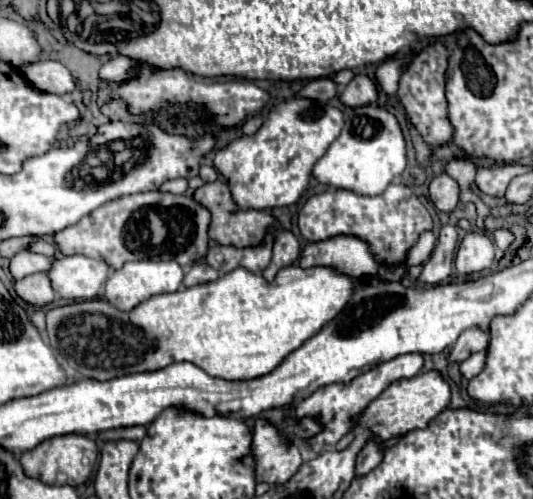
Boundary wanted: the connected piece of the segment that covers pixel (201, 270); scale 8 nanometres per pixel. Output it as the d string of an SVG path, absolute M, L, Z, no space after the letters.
M194 264L192 268L186 270L186 276L184 276L184 286L196 286L196 284L204 284L204 282L210 282L210 280L216 280L218 278L218 270L214 270L212 266L208 264Z

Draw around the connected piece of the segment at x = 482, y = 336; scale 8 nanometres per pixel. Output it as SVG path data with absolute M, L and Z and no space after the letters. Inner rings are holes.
M468 328L468 330L464 330L460 334L460 338L456 340L452 352L450 352L450 360L462 362L470 354L486 350L488 348L488 340L490 340L490 334L486 330L482 330L482 328Z

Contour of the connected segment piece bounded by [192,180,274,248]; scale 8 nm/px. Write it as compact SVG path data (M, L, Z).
M216 180L216 182L210 182L210 184L204 184L200 186L194 196L192 196L198 204L206 206L212 214L210 218L210 228L208 228L208 234L212 240L216 240L218 244L230 244L230 246L236 246L236 248L246 248L246 246L256 246L264 240L264 234L266 234L266 228L268 226L274 226L274 218L268 214L268 212L262 212L262 210L240 210L232 196L230 196L230 190L228 190L228 184L222 182L222 180Z

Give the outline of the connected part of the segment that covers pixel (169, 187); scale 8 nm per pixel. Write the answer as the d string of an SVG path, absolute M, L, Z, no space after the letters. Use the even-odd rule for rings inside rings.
M178 178L178 180L168 180L168 182L164 182L164 184L158 188L158 192L184 194L184 192L186 192L186 188L188 188L188 180L184 180L184 178Z

